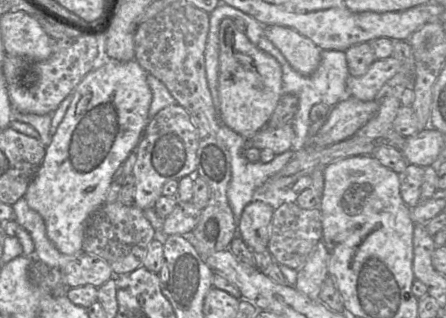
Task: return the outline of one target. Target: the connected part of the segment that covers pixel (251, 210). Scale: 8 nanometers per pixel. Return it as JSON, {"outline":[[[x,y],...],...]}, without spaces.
{"outline":[[[252,200],[238,221],[237,234],[250,250],[268,250],[270,225],[274,208],[263,200]]]}

